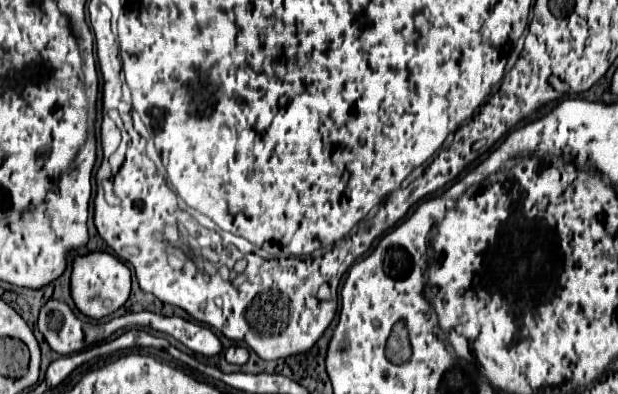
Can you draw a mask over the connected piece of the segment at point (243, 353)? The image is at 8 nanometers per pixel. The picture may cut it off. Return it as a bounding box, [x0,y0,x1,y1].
[225,345,249,365]

